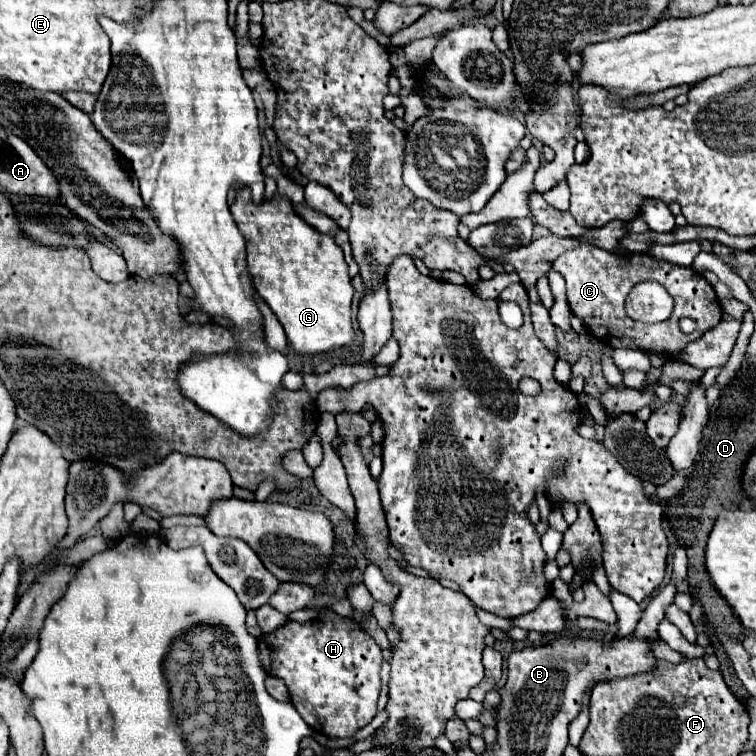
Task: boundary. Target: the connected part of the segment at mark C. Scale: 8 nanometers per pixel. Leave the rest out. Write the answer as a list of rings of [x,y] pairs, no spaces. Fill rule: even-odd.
[[[578,245],[576,249],[562,253],[552,263],[552,267],[566,279],[568,303],[572,313],[584,321],[590,335],[594,335],[598,341],[610,347],[658,351],[666,357],[672,357],[672,353],[680,355],[686,343],[696,341],[698,337],[702,337],[702,333],[716,327],[722,319],[722,307],[716,299],[714,287],[700,273],[696,273],[692,267],[680,267],[668,261],[658,261],[648,253],[618,255],[604,249],[594,249],[594,245]],[[638,281],[658,281],[666,287],[666,291],[670,291],[670,295],[676,301],[670,321],[646,325],[630,321],[626,317],[624,299]],[[682,317],[690,317],[696,321],[696,329],[688,335],[682,333],[678,327],[678,321]]]

